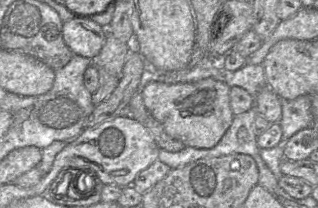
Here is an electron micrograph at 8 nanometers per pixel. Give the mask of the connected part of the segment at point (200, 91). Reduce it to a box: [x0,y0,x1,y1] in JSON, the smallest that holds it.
[142,78,234,149]

